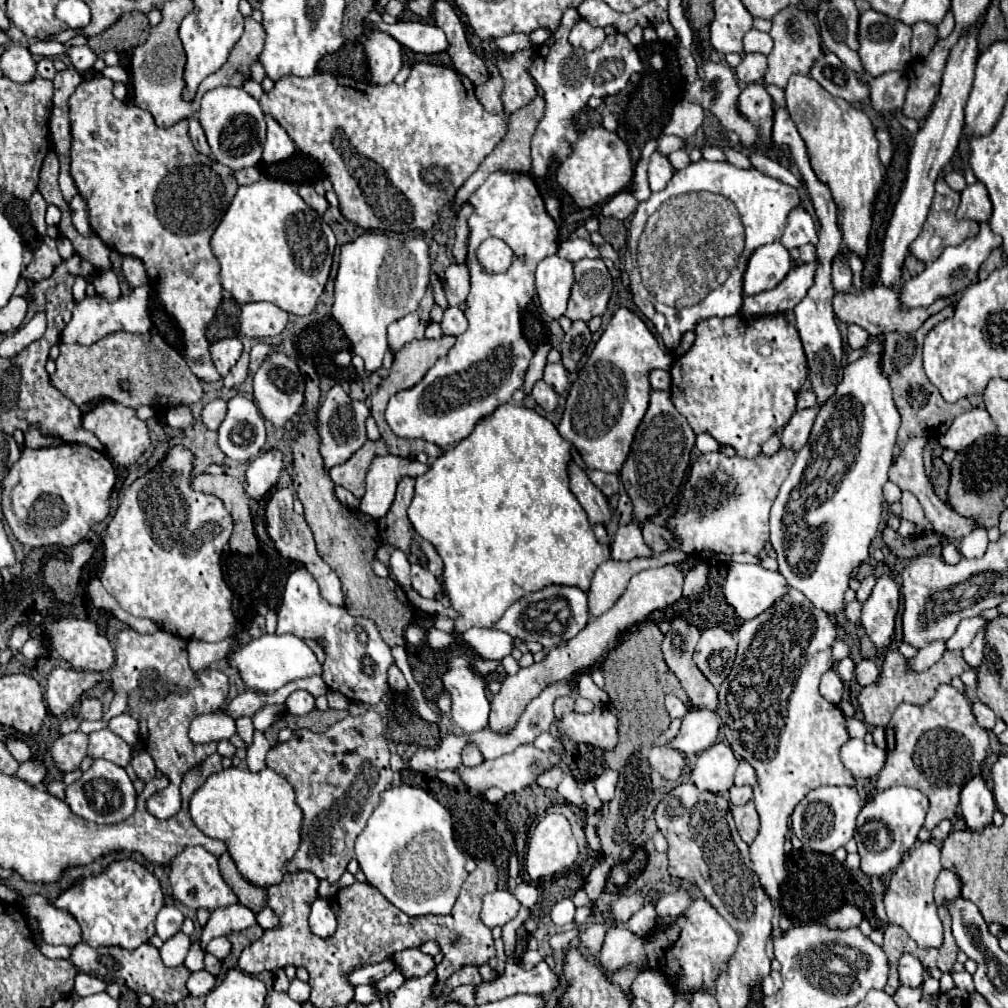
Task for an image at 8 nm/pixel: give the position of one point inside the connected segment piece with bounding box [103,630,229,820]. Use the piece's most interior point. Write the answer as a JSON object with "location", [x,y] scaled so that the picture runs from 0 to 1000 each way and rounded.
{"location":[163,688]}

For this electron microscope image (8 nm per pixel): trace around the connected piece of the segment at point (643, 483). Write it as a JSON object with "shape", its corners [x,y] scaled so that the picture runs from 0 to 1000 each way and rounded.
{"shape":[[[646,389],[646,399],[640,415],[636,417],[632,431],[626,440],[626,452],[618,460],[616,478],[620,482],[622,492],[628,498],[628,520],[638,522],[646,512],[666,500],[672,490],[674,480],[678,478],[680,466],[684,462],[684,450],[689,442],[689,429],[682,421],[682,417],[670,407],[664,389]]]}

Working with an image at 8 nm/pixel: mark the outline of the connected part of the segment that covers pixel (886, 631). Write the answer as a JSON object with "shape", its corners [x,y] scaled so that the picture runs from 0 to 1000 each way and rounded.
{"shape":[[[876,569],[854,605],[854,621],[870,645],[878,645],[886,637],[890,607],[892,583],[884,571]]]}

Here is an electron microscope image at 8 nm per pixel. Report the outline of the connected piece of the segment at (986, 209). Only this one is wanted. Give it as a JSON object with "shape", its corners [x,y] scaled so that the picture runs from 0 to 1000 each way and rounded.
{"shape":[[[967,181],[953,190],[949,216],[967,218],[967,220],[979,220],[983,216],[983,198],[981,198],[977,183]]]}

